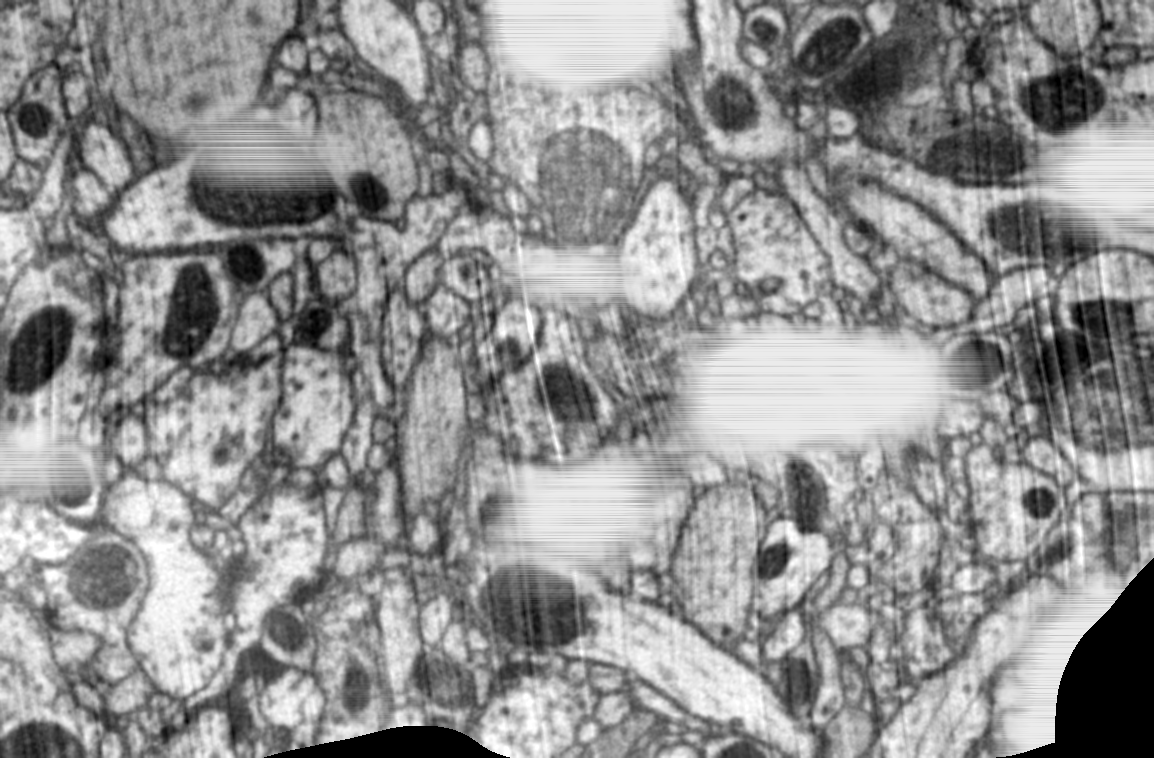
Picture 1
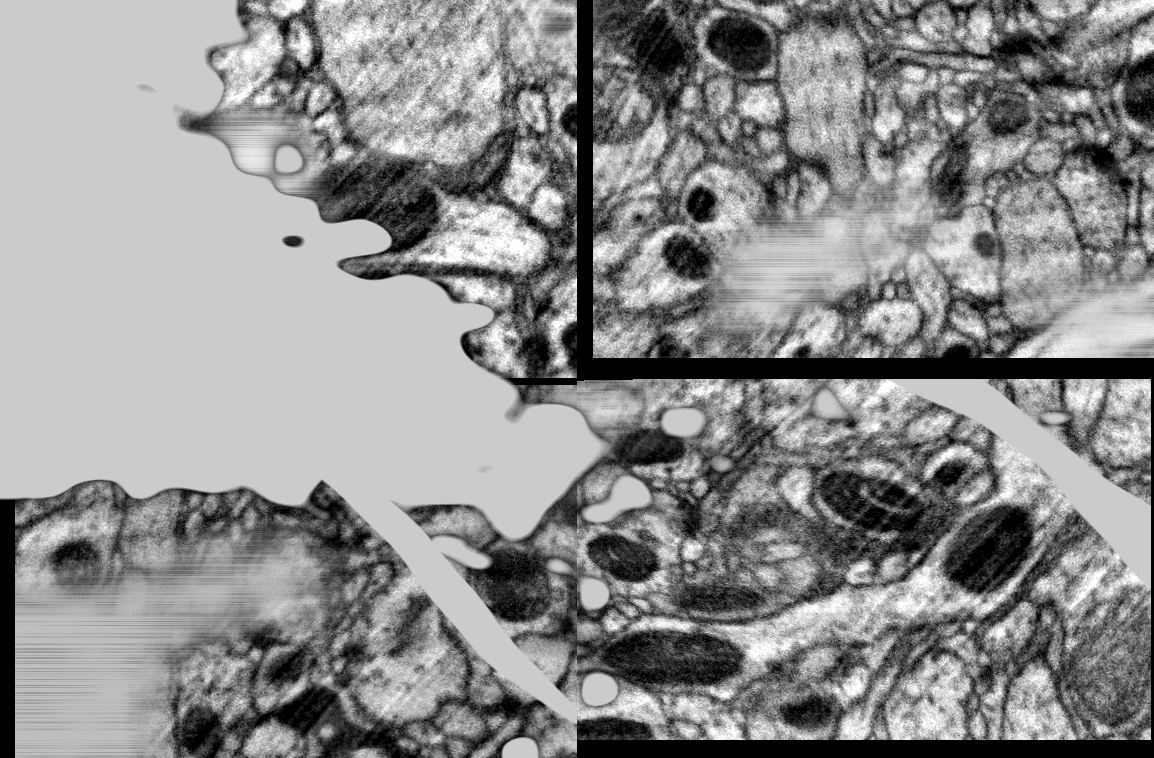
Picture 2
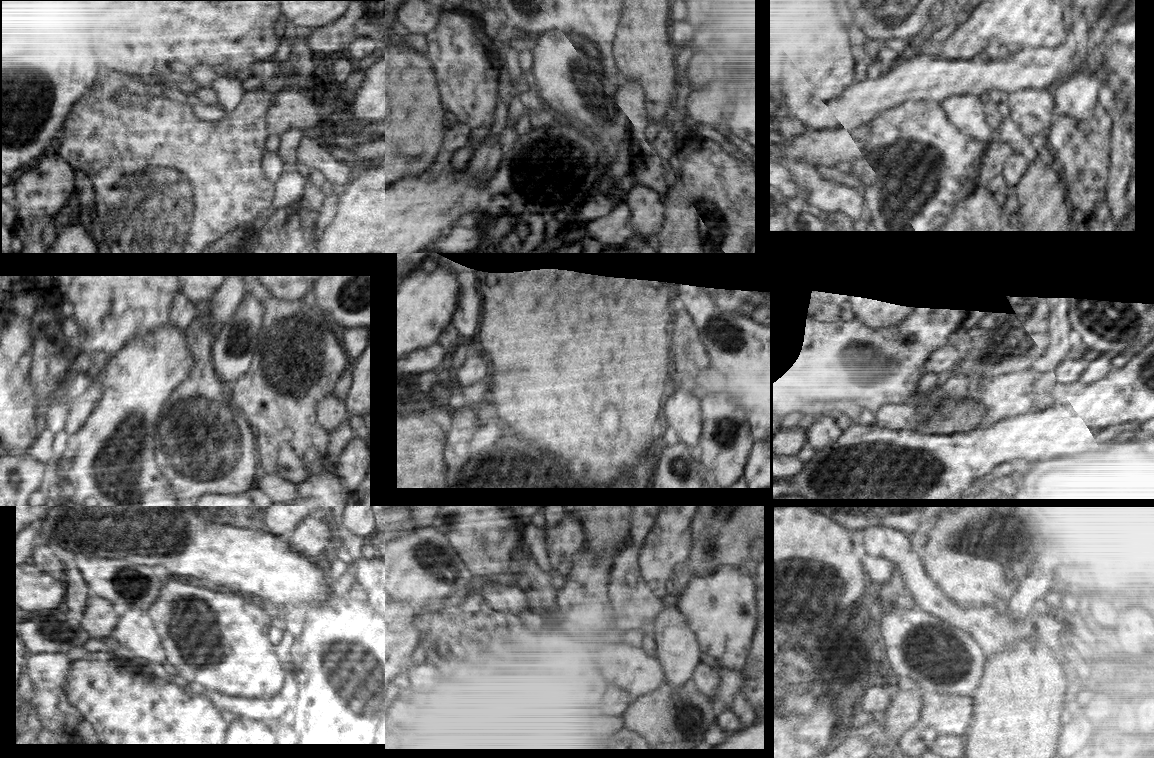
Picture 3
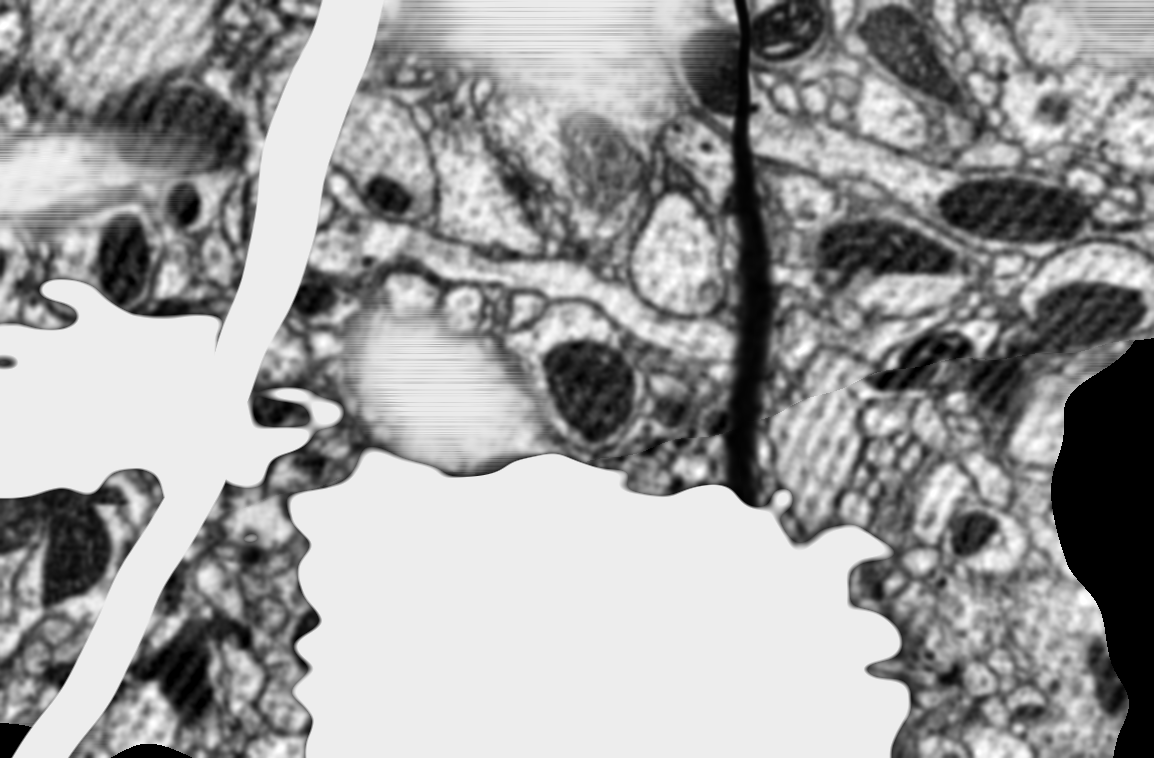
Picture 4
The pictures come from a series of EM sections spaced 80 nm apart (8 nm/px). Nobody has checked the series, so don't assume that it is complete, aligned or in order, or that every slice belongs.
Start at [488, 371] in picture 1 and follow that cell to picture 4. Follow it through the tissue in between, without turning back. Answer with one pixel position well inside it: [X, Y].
[526, 306]

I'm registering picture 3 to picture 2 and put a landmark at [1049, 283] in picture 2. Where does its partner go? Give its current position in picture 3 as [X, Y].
[403, 144]

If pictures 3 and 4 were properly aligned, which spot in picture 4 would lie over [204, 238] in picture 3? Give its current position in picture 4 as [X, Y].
[545, 175]

